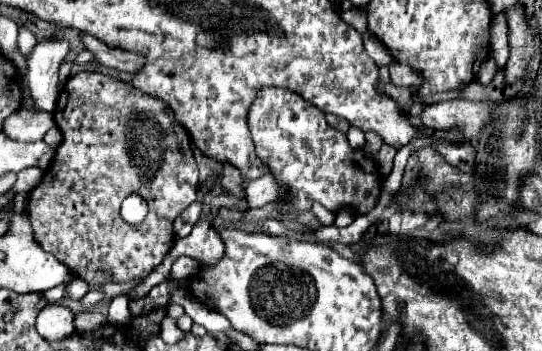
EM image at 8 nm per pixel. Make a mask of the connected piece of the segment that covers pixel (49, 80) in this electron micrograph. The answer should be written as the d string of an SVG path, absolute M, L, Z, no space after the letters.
M63 39L41 41L27 57L27 81L31 87L31 99L35 111L53 111L59 91L57 73L69 51L69 43Z

